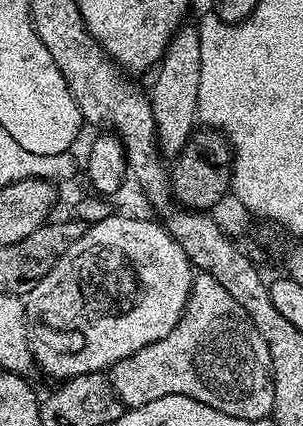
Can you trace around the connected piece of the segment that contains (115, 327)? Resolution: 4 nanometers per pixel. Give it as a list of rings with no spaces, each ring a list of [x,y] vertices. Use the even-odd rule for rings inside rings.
[[[106,216],[91,223],[86,233],[68,246],[56,266],[30,291],[31,305],[58,304],[58,328],[50,324],[29,325],[30,352],[35,365],[55,376],[58,382],[89,372],[105,373],[116,362],[136,354],[136,350],[144,350],[144,346],[164,338],[176,326],[186,309],[195,275],[194,265],[159,221],[157,224],[138,216]]]

